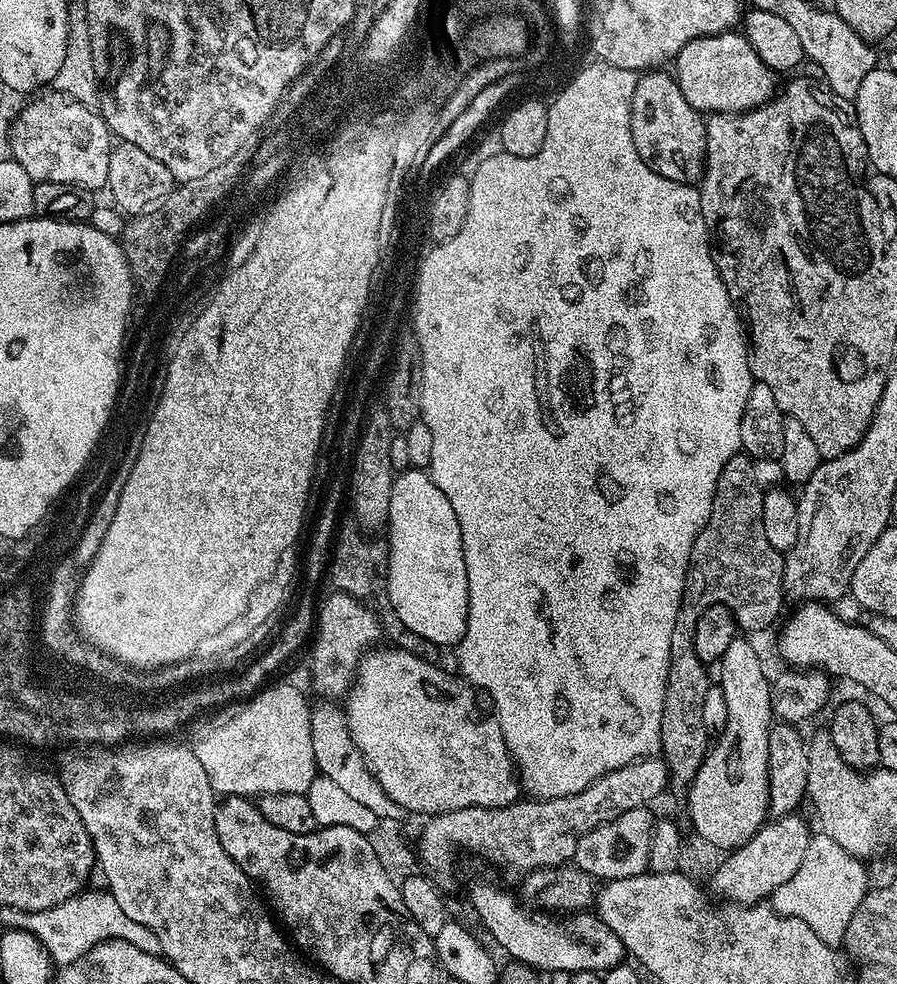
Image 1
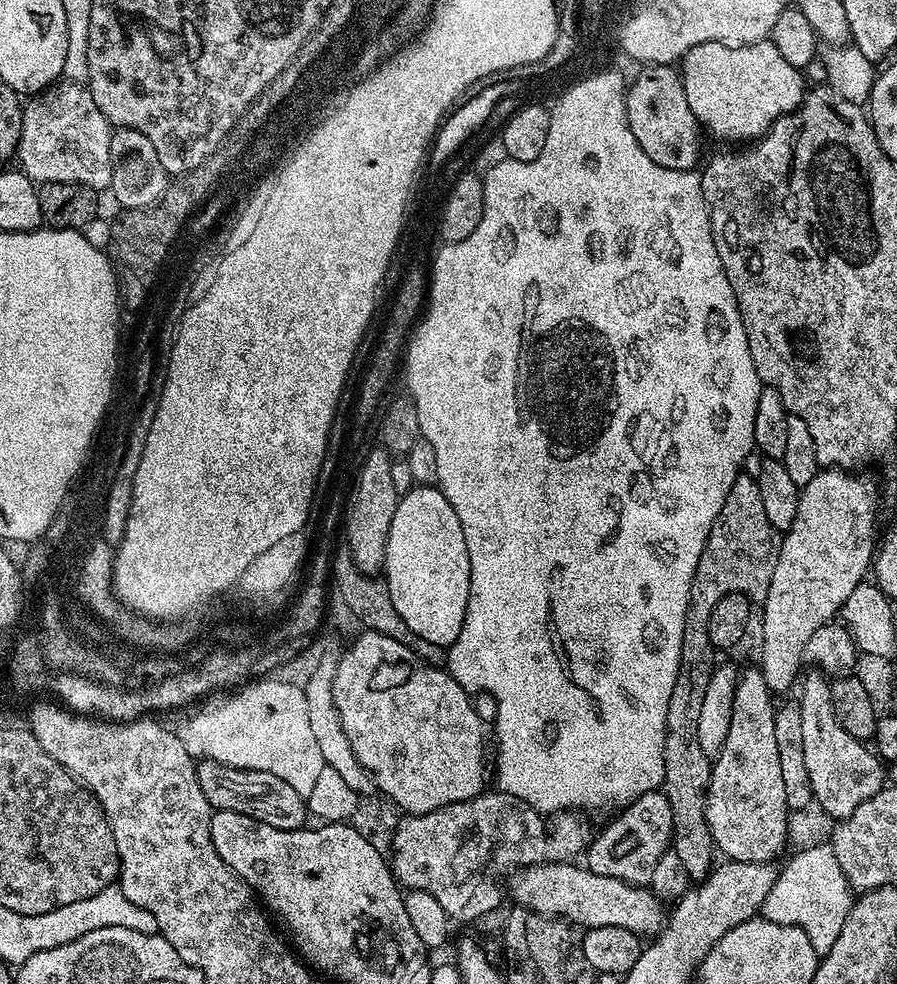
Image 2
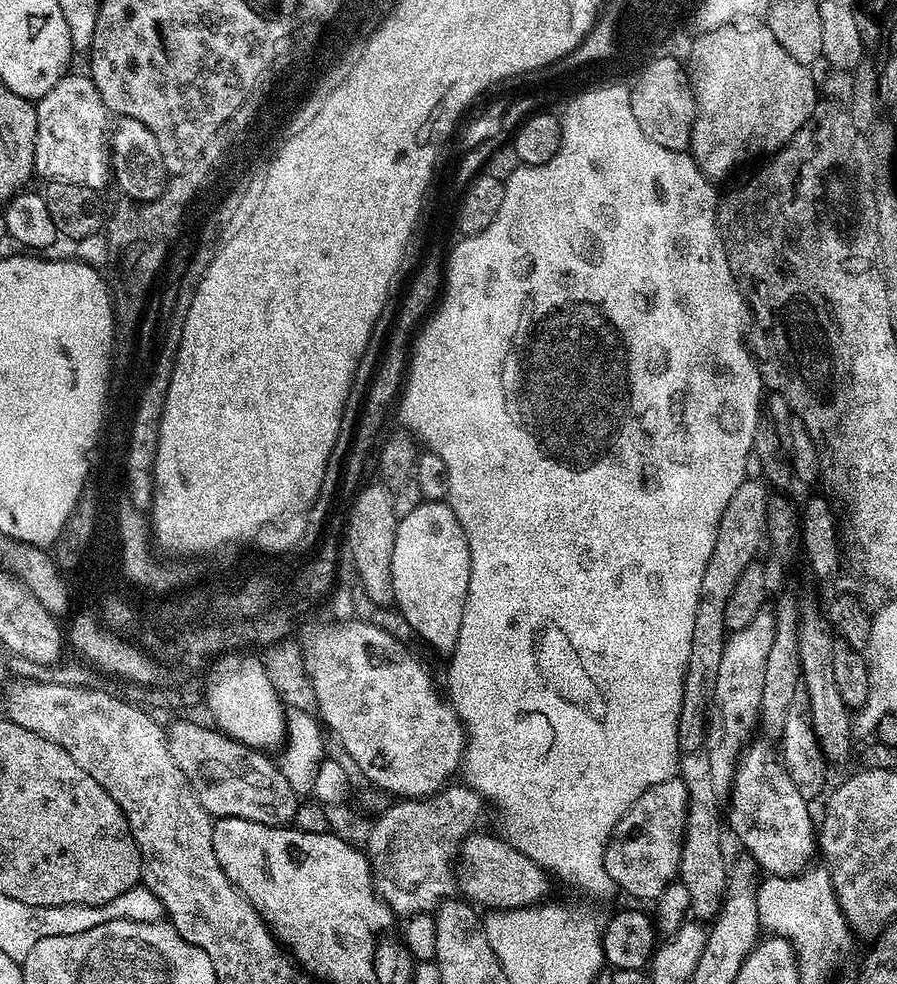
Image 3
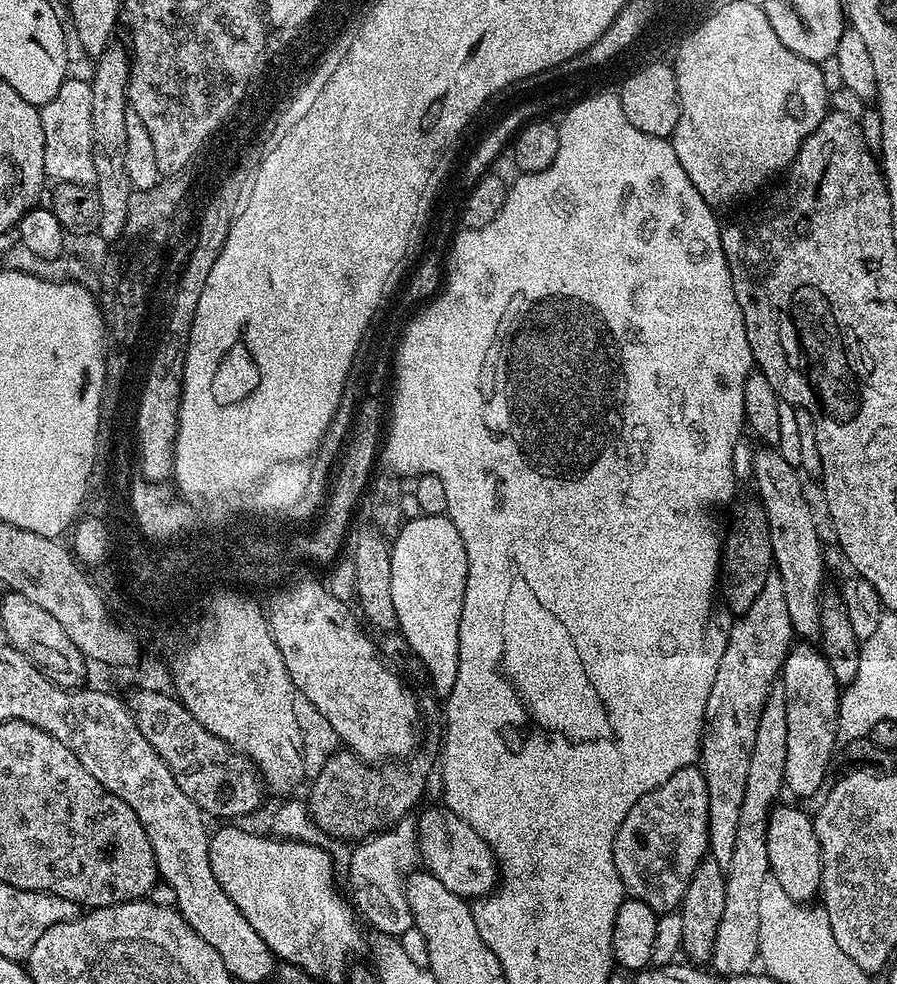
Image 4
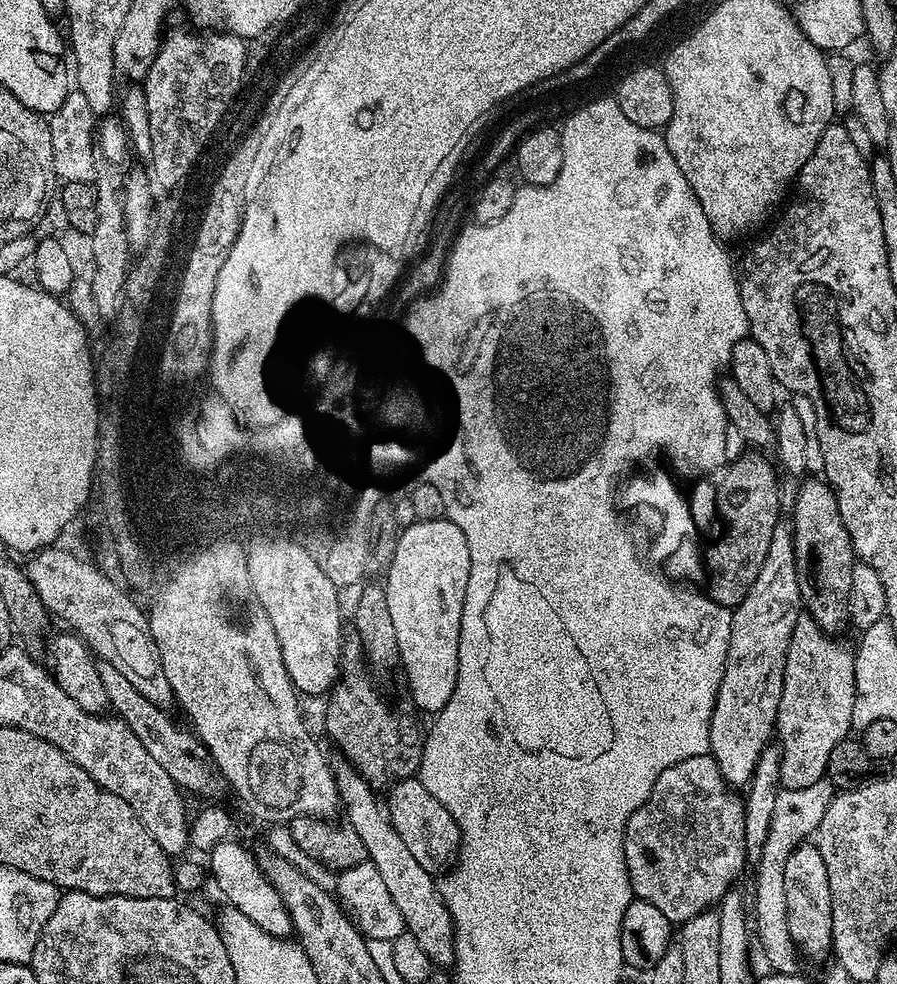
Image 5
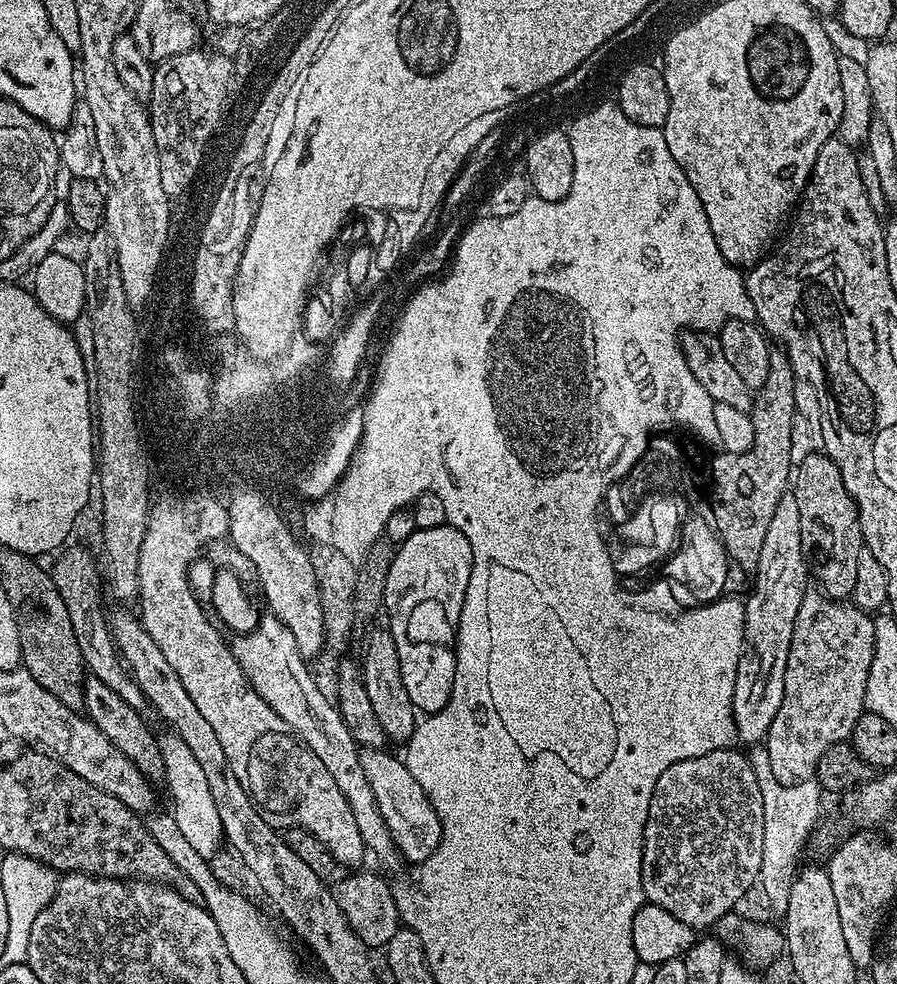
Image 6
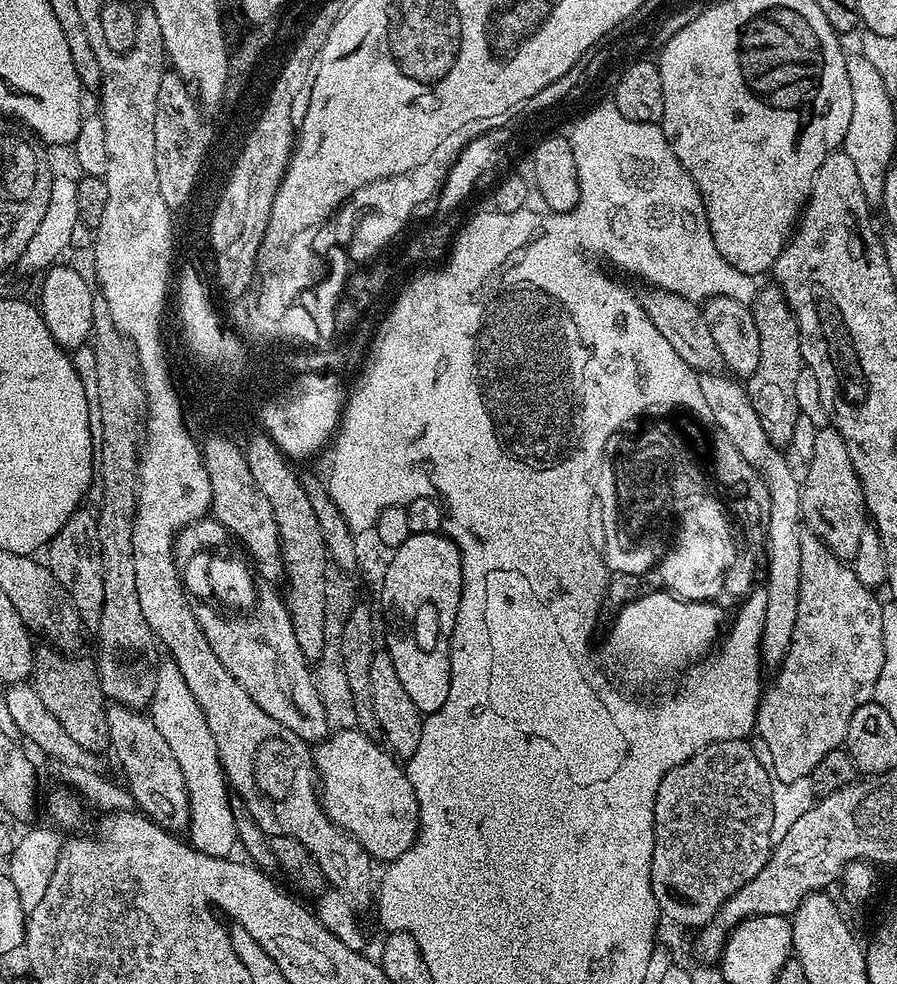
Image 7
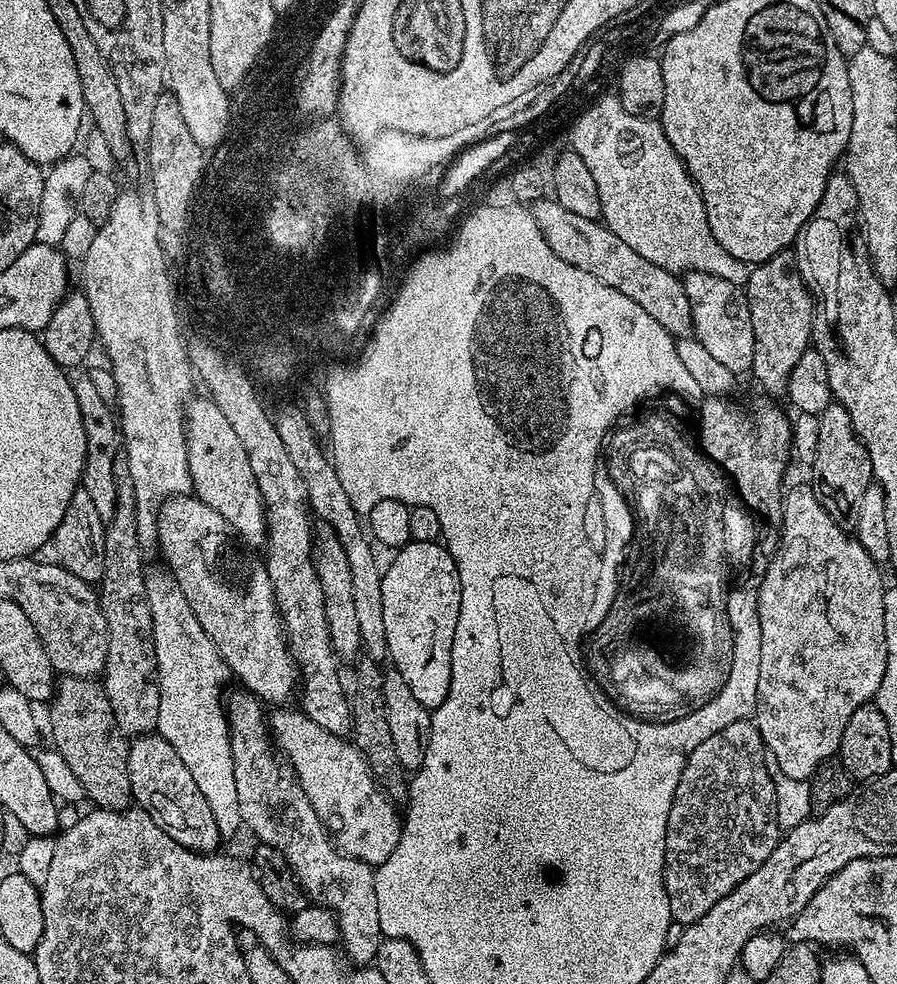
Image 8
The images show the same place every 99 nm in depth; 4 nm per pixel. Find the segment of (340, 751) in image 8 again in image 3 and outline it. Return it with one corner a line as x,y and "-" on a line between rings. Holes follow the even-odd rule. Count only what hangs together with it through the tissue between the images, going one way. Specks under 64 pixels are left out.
473,834
460,845
456,879
465,901
484,910
502,908
531,908
545,899
549,873
539,868
526,854
522,854
507,839
-
481,904
481,905
480,905

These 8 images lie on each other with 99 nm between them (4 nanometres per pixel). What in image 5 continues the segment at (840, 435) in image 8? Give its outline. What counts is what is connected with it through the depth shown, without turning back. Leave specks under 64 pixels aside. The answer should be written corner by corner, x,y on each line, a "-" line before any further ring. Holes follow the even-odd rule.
808,478
796,492
796,502
791,529
794,531
794,554
798,570
798,590
806,605
807,615
818,622
827,636
839,637
840,632
850,628
850,582
854,566
858,563
856,551
852,549
850,534
842,514
838,514
838,498
828,481
823,478

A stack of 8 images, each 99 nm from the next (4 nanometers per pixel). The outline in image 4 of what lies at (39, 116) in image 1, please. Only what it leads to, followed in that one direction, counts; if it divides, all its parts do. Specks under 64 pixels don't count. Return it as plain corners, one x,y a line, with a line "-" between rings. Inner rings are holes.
65,79
64,85
40,108
42,134
46,134
44,151
44,174
49,181
62,184
95,185
94,154
92,153
92,131
90,130
93,113
93,95
87,79

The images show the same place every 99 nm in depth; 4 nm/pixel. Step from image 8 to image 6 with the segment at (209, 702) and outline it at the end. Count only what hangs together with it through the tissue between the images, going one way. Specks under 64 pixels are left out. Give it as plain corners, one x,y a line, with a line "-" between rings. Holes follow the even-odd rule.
168,730
165,733
164,737
159,737
158,743
164,763
163,783
168,784
168,796
172,799
171,816
178,822
179,829
191,843
192,849
202,856
212,858
220,844
222,848
224,831
222,821
218,819
218,809
214,806
214,798
210,794
210,785
206,782
206,774
202,766
198,766
198,758
194,758
190,746
186,746
186,742
182,742
182,738
175,732

